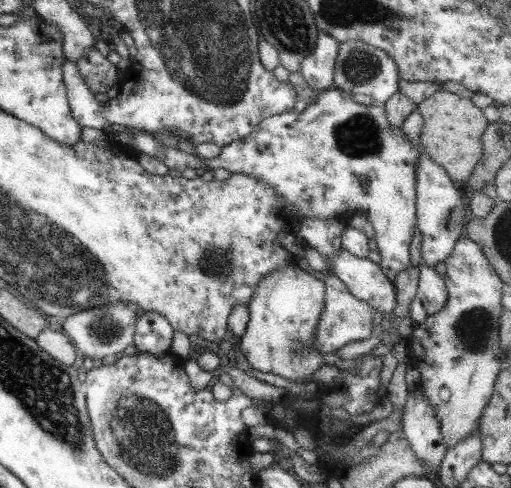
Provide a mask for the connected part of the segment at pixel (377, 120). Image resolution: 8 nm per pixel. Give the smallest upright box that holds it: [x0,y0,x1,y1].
[130,87,420,282]

